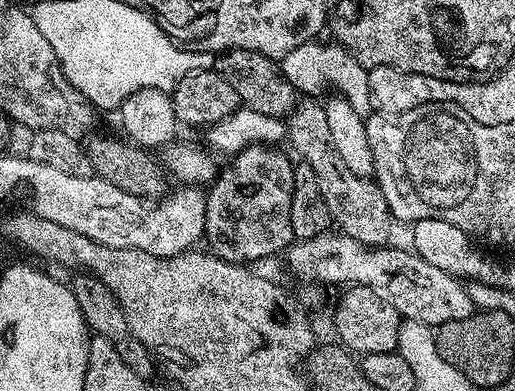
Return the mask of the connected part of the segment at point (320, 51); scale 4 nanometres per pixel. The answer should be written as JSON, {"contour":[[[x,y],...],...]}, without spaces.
{"contour":[[[313,42],[298,46],[298,50],[290,50],[290,54],[286,54],[282,61],[284,69],[284,77],[296,87],[297,93],[300,94],[316,94],[312,92],[327,93],[331,90],[333,93],[344,96],[354,106],[354,111],[365,118],[373,115],[374,109],[372,99],[370,98],[370,78],[368,77],[368,69],[362,67],[358,62],[358,58],[351,56],[343,46],[335,42],[329,44],[320,44],[321,42]]]}

